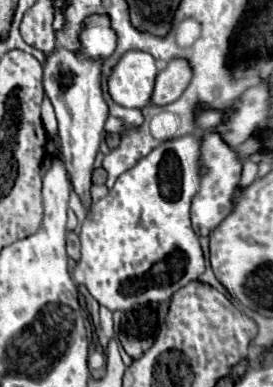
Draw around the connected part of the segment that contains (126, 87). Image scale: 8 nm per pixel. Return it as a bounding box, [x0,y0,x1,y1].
[109,52,159,108]

